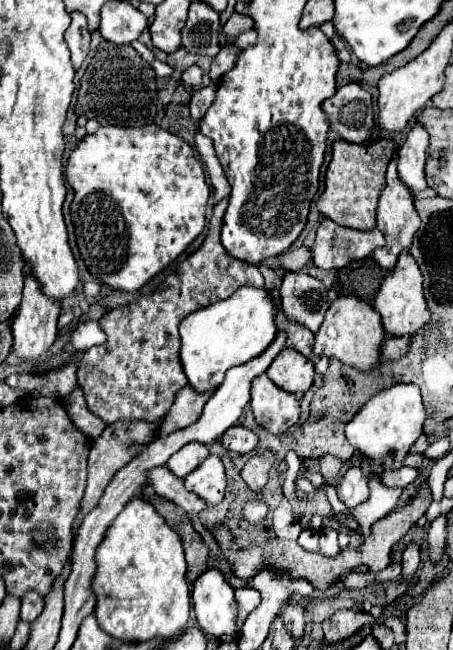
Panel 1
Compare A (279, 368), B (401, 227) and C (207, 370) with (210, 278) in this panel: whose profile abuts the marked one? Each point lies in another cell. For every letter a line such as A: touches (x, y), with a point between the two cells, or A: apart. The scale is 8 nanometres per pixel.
A: apart
B: apart
C: touches (195, 311)

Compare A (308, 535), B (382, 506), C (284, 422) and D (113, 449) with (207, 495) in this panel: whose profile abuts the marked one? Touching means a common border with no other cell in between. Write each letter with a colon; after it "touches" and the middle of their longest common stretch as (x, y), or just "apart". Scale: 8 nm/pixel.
A: apart
B: apart
C: apart
D: apart

